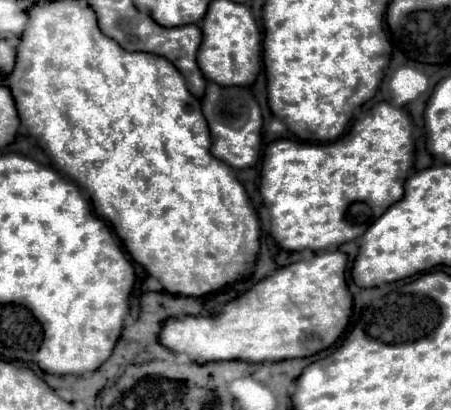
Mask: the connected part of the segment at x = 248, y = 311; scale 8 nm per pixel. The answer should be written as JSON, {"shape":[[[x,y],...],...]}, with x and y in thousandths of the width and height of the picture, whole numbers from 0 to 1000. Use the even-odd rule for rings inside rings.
{"shape":[[[725,610],[703,620],[690,634],[650,639],[614,668],[592,673],[570,698],[561,698],[543,722],[499,741],[499,751],[459,776],[406,771],[401,780],[370,780],[357,805],[357,839],[379,849],[384,859],[410,859],[432,883],[450,888],[463,878],[548,878],[548,883],[619,883],[641,873],[694,868],[707,854],[725,854],[747,834],[747,824],[765,810],[778,761],[783,761],[783,717],[769,698],[769,644],[774,624],[756,610]]]}

